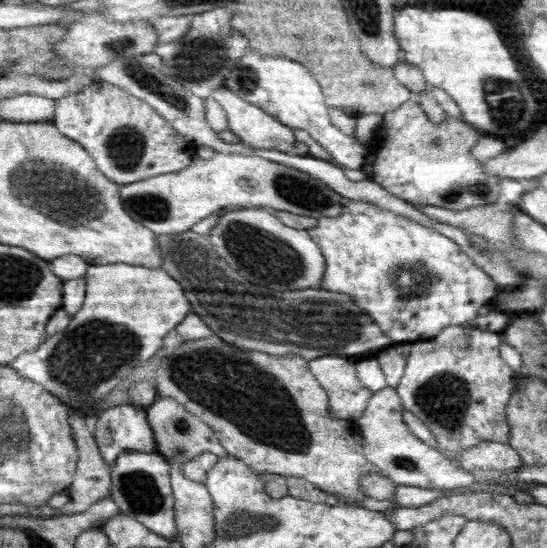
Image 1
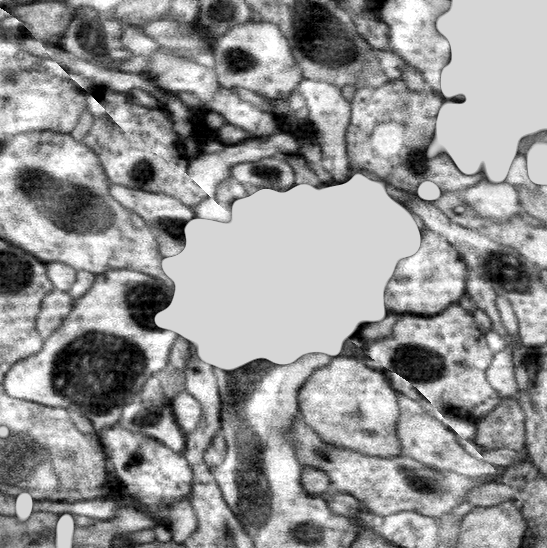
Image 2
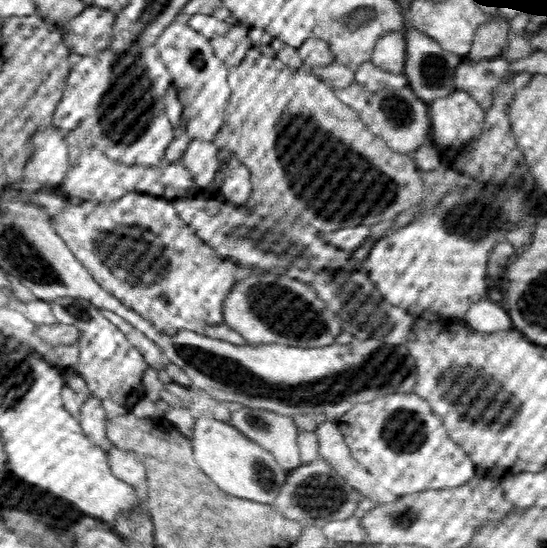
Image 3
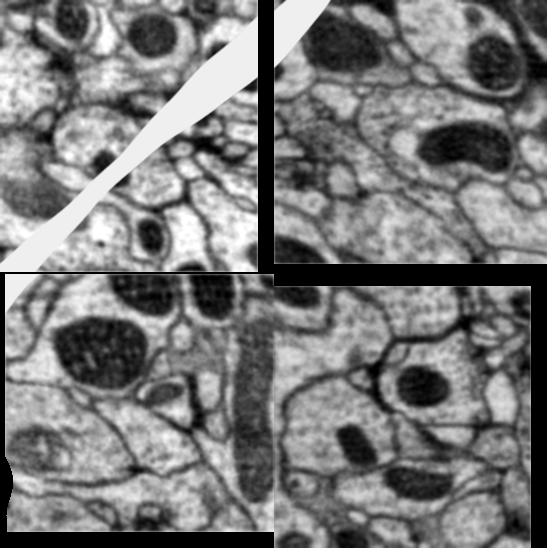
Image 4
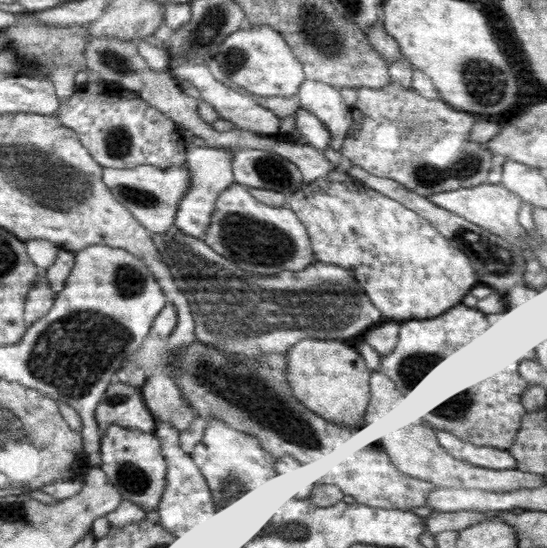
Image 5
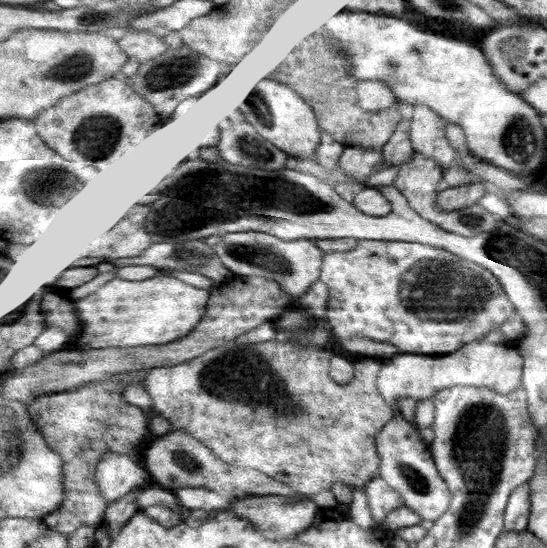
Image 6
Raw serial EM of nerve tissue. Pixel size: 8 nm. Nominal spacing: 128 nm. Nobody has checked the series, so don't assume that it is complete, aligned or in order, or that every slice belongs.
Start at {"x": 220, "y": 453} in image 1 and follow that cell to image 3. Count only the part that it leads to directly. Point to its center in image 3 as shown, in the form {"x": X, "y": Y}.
{"x": 402, "y": 120}

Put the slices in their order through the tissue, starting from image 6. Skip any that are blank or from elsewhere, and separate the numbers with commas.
6, 3, 1, 5, 2, 4

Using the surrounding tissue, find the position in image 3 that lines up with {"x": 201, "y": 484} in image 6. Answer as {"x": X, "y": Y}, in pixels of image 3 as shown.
{"x": 385, "y": 88}

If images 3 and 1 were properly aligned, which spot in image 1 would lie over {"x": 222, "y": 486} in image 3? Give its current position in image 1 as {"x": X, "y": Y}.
{"x": 293, "y": 72}

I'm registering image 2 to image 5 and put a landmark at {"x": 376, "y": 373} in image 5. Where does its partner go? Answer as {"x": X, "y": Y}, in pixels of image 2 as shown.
{"x": 393, "y": 390}

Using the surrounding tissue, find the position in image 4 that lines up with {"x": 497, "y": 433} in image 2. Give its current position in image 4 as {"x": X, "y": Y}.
{"x": 498, "y": 448}

